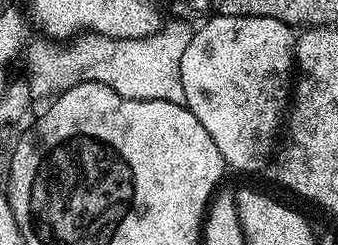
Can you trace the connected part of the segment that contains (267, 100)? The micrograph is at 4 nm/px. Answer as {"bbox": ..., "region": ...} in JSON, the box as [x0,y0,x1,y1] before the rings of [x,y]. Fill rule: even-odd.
{"bbox":[180,16,297,172],"region":[[[212,16],[200,24],[203,25],[194,29],[192,41],[180,60],[184,105],[195,115],[197,122],[201,122],[205,130],[209,130],[228,169],[259,172],[266,166],[267,159],[275,148],[275,131],[281,128],[289,108],[289,97],[293,92],[293,73],[297,68],[296,29],[285,22],[277,22],[277,18],[252,16]]]}

